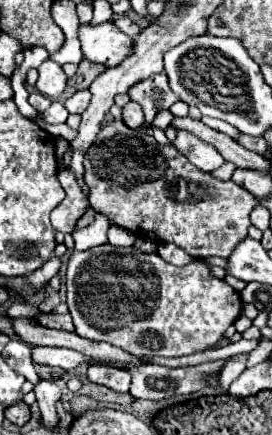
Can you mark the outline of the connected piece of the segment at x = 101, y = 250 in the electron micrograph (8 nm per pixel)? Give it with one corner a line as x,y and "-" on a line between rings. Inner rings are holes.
110,243
106,245
100,245
100,247
92,247
92,251
72,251
70,255
70,261
68,261
68,273
66,273
66,287
68,287
68,313
72,315
72,321
74,321
74,327
76,327
76,333
84,339
90,339
90,341
106,341
106,343
112,343
120,349
124,349
126,353
134,355
134,357
148,357
148,355
156,355
156,357
182,357
182,355
190,355
190,353
198,353
198,351
204,351
212,345
216,345
224,331
240,317
242,313
242,299
240,295
224,281
224,279
218,279
212,275
210,271
210,265
204,263
202,259
194,259
192,263
188,265
182,265
182,267
176,267
176,265
170,265
166,263
158,253
142,253
134,247
130,249
118,249
118,247
112,247

